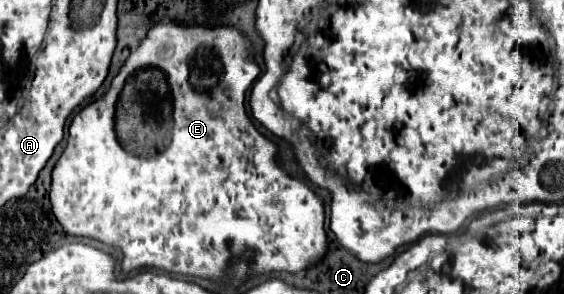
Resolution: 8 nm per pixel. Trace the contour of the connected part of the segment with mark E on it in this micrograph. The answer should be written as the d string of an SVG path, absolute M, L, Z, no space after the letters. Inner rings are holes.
M164 20L162 24L156 24L146 38L140 42L140 48L136 52L132 52L132 56L126 60L126 64L122 66L122 70L118 72L118 76L112 80L110 90L96 102L88 104L86 108L82 108L74 120L70 122L68 128L68 144L58 160L58 164L52 170L52 192L50 192L50 202L52 202L52 212L56 214L58 222L64 226L66 234L74 234L74 236L90 236L96 238L104 244L114 246L116 250L122 252L122 270L130 272L136 268L160 268L160 270L168 270L174 274L184 274L184 276L198 276L198 278L218 278L220 274L226 274L228 268L228 260L236 256L236 252L240 252L240 248L256 248L256 272L300 272L310 264L316 264L324 252L326 252L326 232L324 232L324 206L322 206L322 198L318 198L309 184L303 179L288 174L280 164L276 164L276 146L266 140L250 122L250 118L246 116L246 108L244 108L244 98L246 98L246 90L250 88L250 84L256 80L256 76L260 74L260 68L254 60L248 60L248 42L242 38L242 34L236 28L200 28L200 26L192 26L192 28L182 28L170 20ZM140 68L162 68L172 96L174 96L174 128L172 128L172 142L166 148L166 152L162 152L156 158L138 158L132 156L130 152L124 152L124 148L118 144L116 132L114 132L114 112L116 112L116 100L124 88L124 82L128 80L128 76L132 74L132 70L140 70Z

